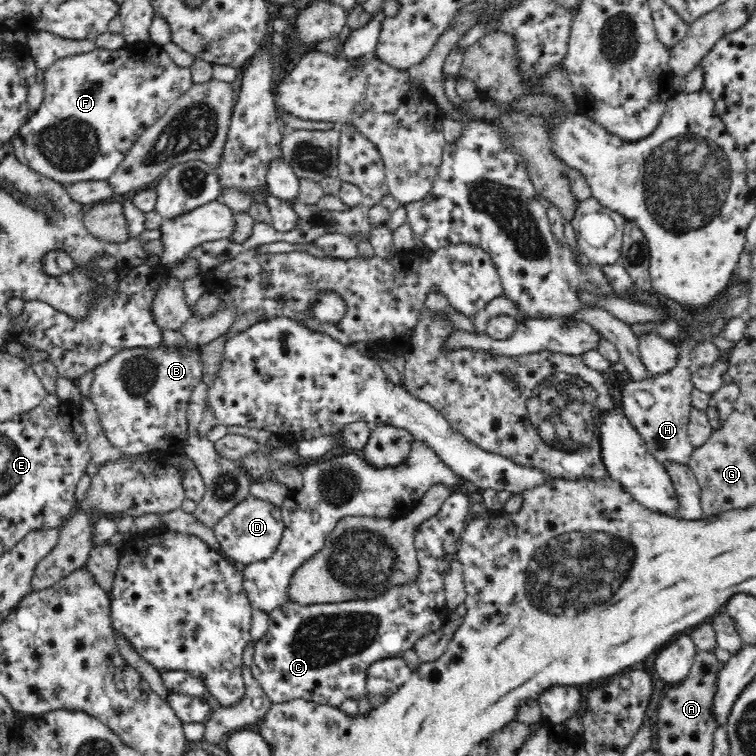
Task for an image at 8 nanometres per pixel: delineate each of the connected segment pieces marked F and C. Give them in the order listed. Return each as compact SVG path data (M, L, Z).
M126 46L117 50L94 49L86 54L57 60L44 72L43 83L45 84L45 89L42 104L32 113L28 122L19 128L16 136L11 138L10 143L13 145L15 155L22 164L62 185L92 180L108 181L112 174L114 174L114 171L120 166L120 163L123 162L124 157L128 154L136 139L148 127L152 127L161 116L164 116L168 107L175 103L176 99L179 99L193 84L190 69L174 64L174 61L161 48L155 49L151 47L143 51L137 51L135 46Z
M453 490L440 510L416 529L415 545L420 574L413 583L401 587L392 585L392 588L370 600L354 597L346 602L311 605L286 601L272 612L268 612L268 630L260 640L254 642L255 653L249 668L271 703L280 704L304 699L339 708L348 699L359 702L367 694L366 672L373 663L401 656L403 652L412 649L417 640L437 632L448 613L444 577L449 564L457 559L456 540L461 537L467 524L468 511L468 495Z

